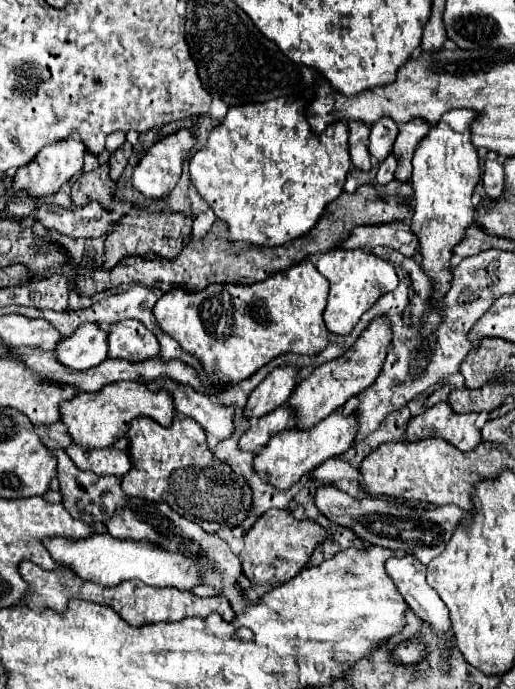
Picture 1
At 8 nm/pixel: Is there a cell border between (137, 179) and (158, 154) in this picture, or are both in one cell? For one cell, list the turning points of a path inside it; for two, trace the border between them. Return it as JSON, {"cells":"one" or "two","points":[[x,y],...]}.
{"cells":"one","points":[[148,177]]}

